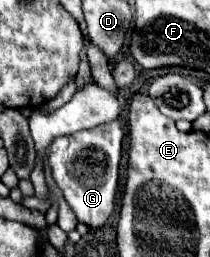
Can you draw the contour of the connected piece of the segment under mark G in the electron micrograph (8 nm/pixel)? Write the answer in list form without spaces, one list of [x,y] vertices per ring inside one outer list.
[[[112,120],[108,124],[100,124],[90,130],[82,130],[70,136],[60,136],[52,142],[52,150],[50,150],[52,176],[58,188],[62,190],[66,202],[74,210],[78,222],[84,222],[90,228],[100,228],[114,212],[122,138],[124,132],[120,122]]]

